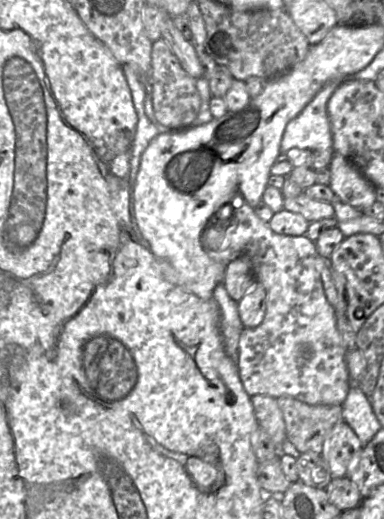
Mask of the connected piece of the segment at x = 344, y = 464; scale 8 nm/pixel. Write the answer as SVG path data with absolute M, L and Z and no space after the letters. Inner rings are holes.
M341 421L326 436L321 456L329 466L332 477L342 478L347 477L362 448L356 433L345 421Z

